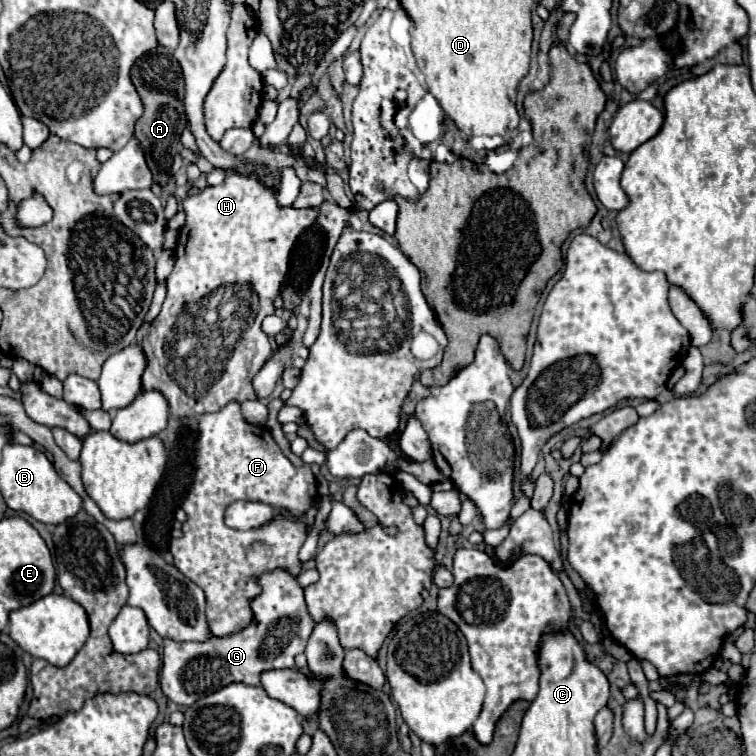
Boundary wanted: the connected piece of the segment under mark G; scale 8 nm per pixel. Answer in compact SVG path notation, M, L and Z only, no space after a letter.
M274 570L260 576L262 594L252 600L254 620L248 628L230 634L230 636L212 636L206 642L174 642L170 638L164 638L164 652L162 652L162 670L160 670L160 686L162 692L176 704L192 706L198 698L204 698L232 682L244 682L248 686L260 686L260 674L274 668L292 668L294 656L304 652L306 642L312 634L314 622L308 618L306 602L304 602L304 590L300 588L298 580L292 578L286 570Z

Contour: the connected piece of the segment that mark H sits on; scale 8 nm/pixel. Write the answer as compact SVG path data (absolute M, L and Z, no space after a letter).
M230 174L230 176L224 178L224 182L220 186L204 188L204 192L200 192L200 194L188 196L182 202L182 210L186 214L186 222L180 228L178 246L174 250L174 270L166 278L166 300L162 304L162 310L160 310L158 318L152 322L152 326L148 328L148 332L146 332L144 340L142 340L142 350L144 350L144 356L146 356L146 368L144 368L144 374L142 374L142 390L160 392L166 398L172 416L188 418L188 416L198 416L198 414L206 414L206 412L216 412L222 406L226 406L230 400L236 400L236 402L256 400L252 378L258 374L260 366L264 366L264 362L268 360L268 354L272 354L272 344L270 344L268 336L262 330L262 320L276 312L276 308L272 306L272 300L280 292L280 286L282 286L282 282L286 278L290 250L292 250L298 234L304 228L312 226L314 214L312 214L312 210L296 210L292 206L290 208L280 208L278 202L276 202L276 192L270 190L270 188L264 188L260 178L252 178L250 174Z

